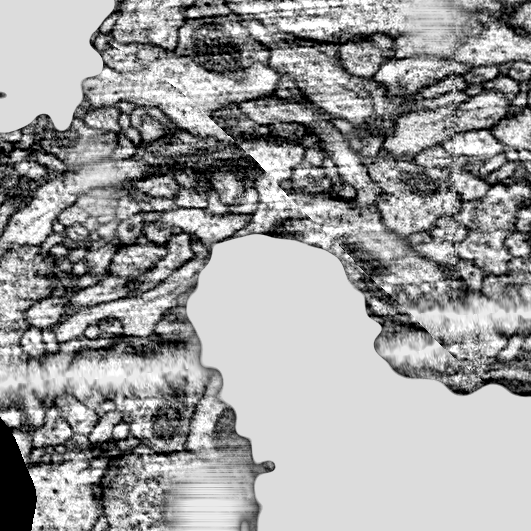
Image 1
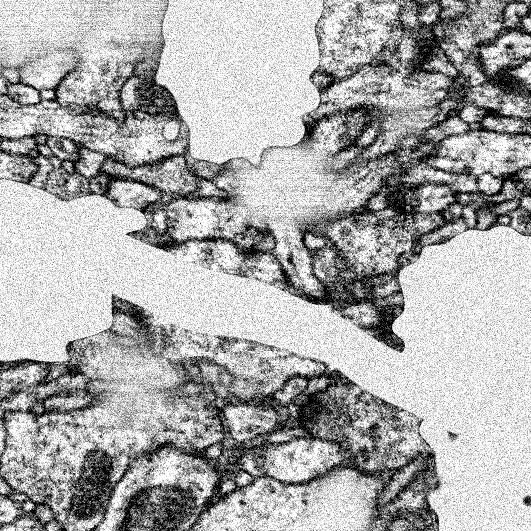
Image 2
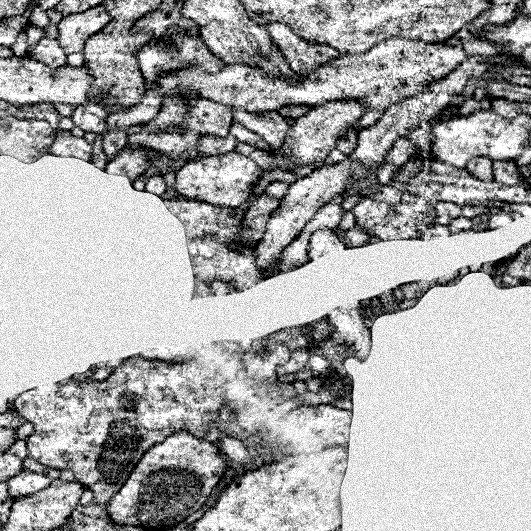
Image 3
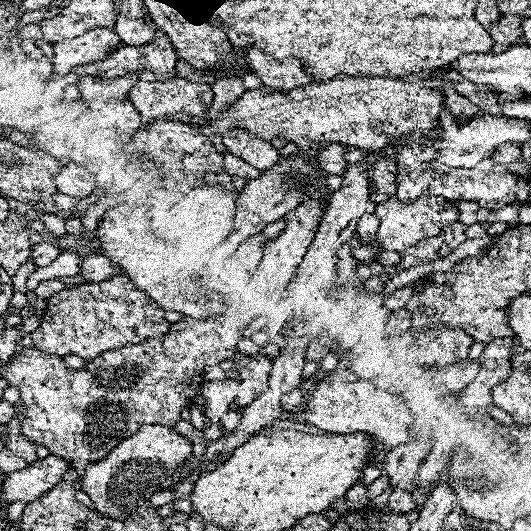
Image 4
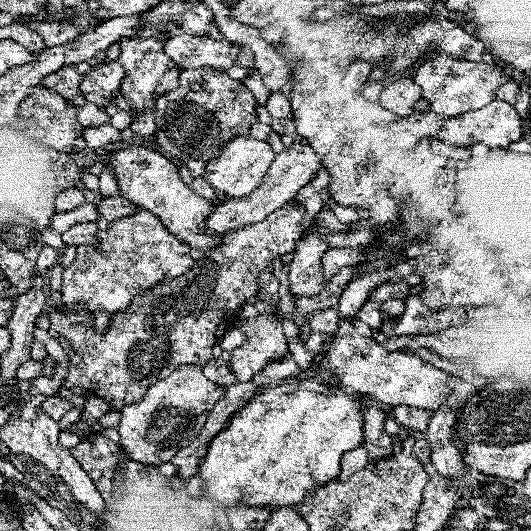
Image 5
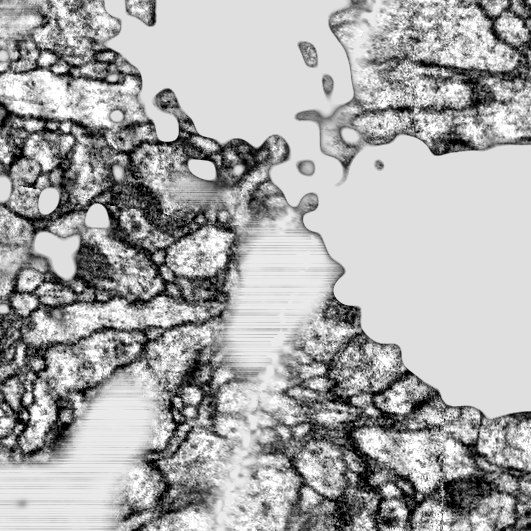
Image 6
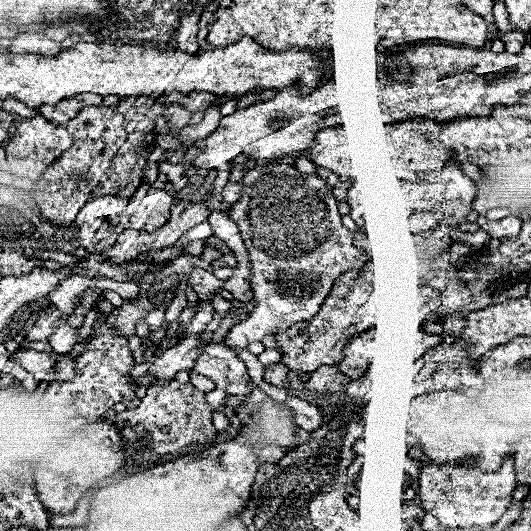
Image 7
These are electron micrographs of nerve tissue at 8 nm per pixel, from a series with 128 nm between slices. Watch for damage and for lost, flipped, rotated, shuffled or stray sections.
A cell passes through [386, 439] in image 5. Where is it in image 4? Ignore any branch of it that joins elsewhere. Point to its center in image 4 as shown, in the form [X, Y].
[357, 500]

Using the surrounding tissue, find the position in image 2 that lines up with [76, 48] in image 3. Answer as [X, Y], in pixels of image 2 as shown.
[49, 85]

